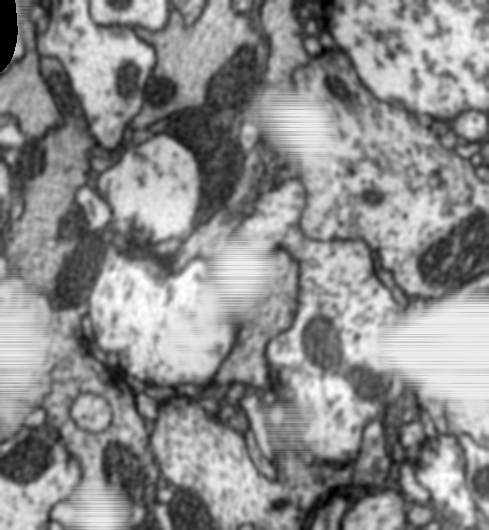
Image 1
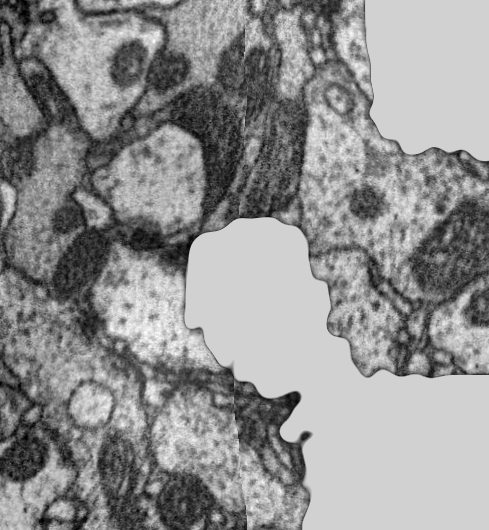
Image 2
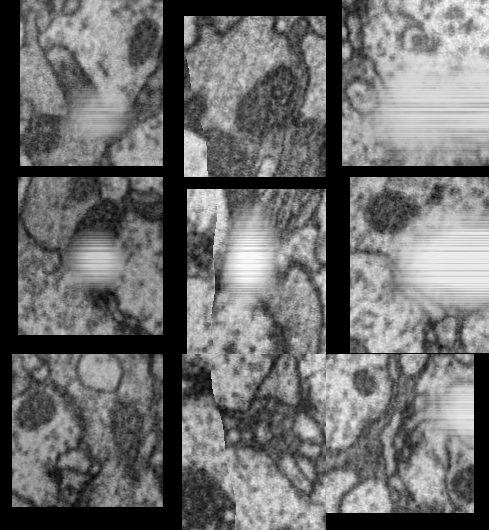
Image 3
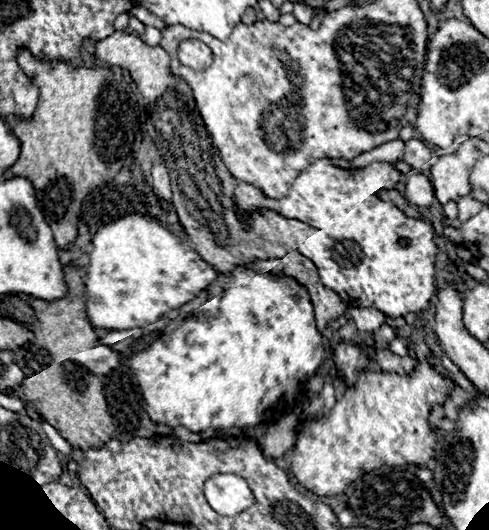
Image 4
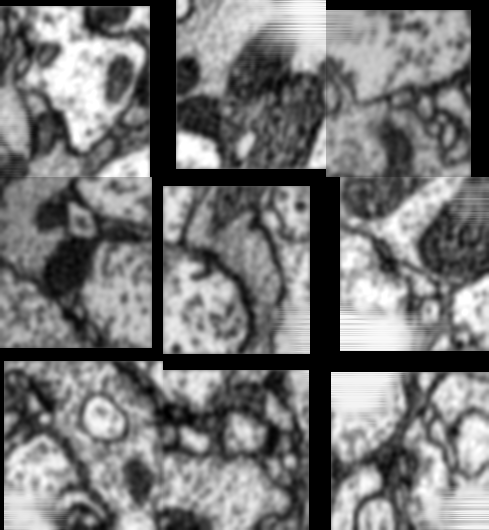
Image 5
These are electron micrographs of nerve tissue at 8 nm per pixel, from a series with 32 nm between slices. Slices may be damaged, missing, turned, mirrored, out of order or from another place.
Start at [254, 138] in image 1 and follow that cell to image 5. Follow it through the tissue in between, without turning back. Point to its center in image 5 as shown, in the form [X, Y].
[241, 147]

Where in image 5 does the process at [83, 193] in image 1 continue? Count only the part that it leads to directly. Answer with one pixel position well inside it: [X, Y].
[80, 221]

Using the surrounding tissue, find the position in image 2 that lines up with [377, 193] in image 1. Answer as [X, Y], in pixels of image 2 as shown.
[368, 195]

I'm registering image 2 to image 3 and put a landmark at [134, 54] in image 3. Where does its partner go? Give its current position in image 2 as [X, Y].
[120, 72]

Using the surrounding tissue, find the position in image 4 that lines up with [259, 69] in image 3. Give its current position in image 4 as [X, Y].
[87, 113]

